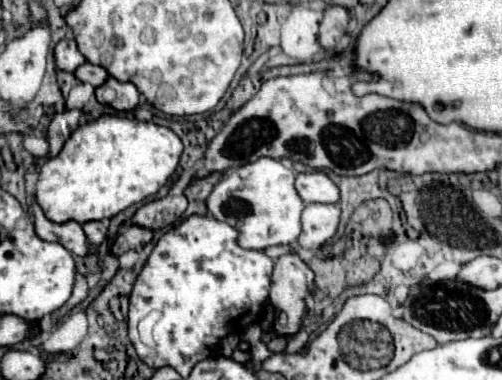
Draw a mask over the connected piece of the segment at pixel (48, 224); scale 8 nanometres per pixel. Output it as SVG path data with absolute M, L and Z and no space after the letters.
M35 204L35 232L41 240L47 242L57 242L61 246L65 246L73 256L77 258L85 258L91 254L89 250L89 240L81 228L81 224L77 222L65 222L65 224L55 224L51 220L45 218L45 214L41 212L41 208Z

